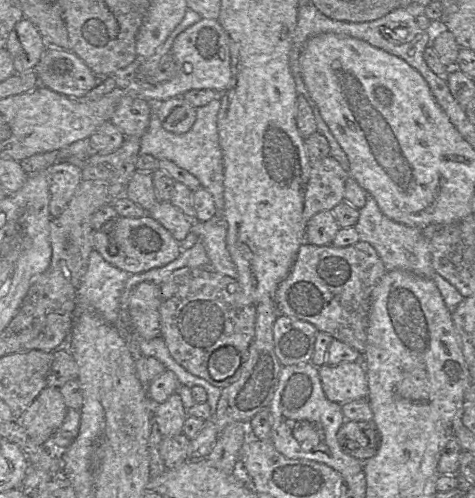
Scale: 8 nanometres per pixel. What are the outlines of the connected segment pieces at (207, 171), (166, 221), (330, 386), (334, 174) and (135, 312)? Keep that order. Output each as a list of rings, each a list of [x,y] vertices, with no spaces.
[[[213,100],[205,106],[196,108],[196,120],[192,128],[185,134],[173,134],[166,131],[155,112],[155,105],[152,108],[149,126],[140,138],[140,155],[151,155],[158,160],[169,160],[178,167],[194,175],[213,197],[217,209],[217,216],[223,217],[224,211],[224,163],[217,130],[217,115],[220,109],[220,100]]]
[[[158,201],[147,215],[166,228],[178,242],[188,236],[193,226],[193,220],[171,202]]]
[[[361,362],[323,365],[318,371],[324,394],[330,401],[345,404],[367,399],[368,381]]]
[[[331,156],[312,160],[306,187],[303,217],[308,223],[316,214],[330,211],[344,201],[349,174]]]
[[[142,282],[134,287],[128,298],[128,313],[136,334],[151,340],[161,336],[161,287]]]

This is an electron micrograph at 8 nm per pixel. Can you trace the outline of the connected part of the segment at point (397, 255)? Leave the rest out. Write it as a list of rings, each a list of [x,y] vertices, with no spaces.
[[[371,196],[367,197],[365,206],[359,212],[359,219],[354,228],[360,241],[368,243],[375,249],[386,272],[402,270],[433,280],[435,271],[431,261],[430,240],[440,226],[427,226],[422,229],[397,223],[380,211],[375,199]]]

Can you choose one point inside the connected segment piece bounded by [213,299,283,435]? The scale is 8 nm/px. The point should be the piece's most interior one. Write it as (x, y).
(254, 391)

